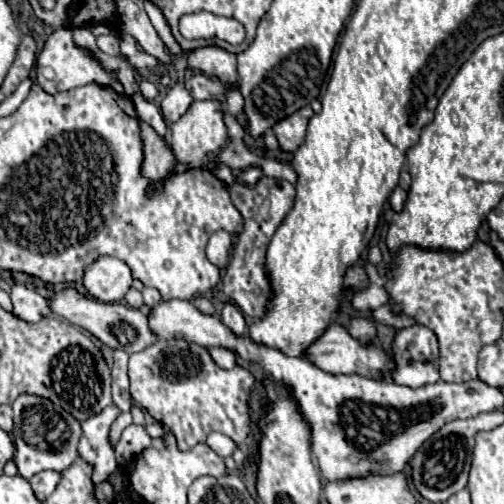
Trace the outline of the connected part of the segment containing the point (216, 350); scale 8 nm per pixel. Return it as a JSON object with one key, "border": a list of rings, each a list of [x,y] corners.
{"border":[[[212,347],[210,355],[216,361],[216,365],[222,367],[222,369],[236,367],[236,353],[230,351],[230,349],[226,349],[226,347]]]}

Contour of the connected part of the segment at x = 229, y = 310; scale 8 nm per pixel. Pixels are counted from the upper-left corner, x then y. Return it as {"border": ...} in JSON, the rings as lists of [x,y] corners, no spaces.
{"border":[[[226,303],[222,309],[222,323],[234,333],[234,335],[244,335],[246,333],[246,321],[244,315],[238,307],[234,307],[232,303]]]}

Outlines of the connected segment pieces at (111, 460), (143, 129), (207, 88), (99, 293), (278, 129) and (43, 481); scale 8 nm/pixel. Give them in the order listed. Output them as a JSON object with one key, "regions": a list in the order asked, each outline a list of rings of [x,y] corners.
{"regions":[[[[112,403],[102,413],[94,415],[82,423],[82,439],[80,439],[78,453],[84,461],[94,465],[92,481],[96,485],[106,481],[108,475],[112,475],[118,467],[114,449],[108,443],[108,429],[118,415],[120,415],[120,409]]],[[[140,123],[140,133],[142,133],[142,145],[144,145],[142,175],[146,179],[158,181],[166,177],[170,169],[176,169],[178,173],[184,171],[184,167],[174,159],[168,143],[162,143],[162,139],[154,135],[154,129],[148,123]]],[[[194,75],[184,85],[190,91],[190,95],[198,101],[214,97],[215,100],[224,102],[224,87],[218,79],[212,79],[212,77],[206,77],[206,75]]],[[[102,257],[86,269],[84,287],[94,299],[104,303],[122,301],[132,287],[130,267],[118,257]]],[[[306,105],[300,111],[296,111],[294,115],[282,119],[282,123],[276,123],[274,135],[276,135],[282,151],[292,153],[292,151],[296,151],[304,143],[306,127],[308,127],[308,121],[310,121],[312,115],[314,115],[312,107]]],[[[42,471],[42,473],[34,475],[34,479],[30,479],[30,485],[32,485],[36,499],[46,501],[54,493],[58,479],[60,479],[60,473],[56,473],[56,471]]]]}

